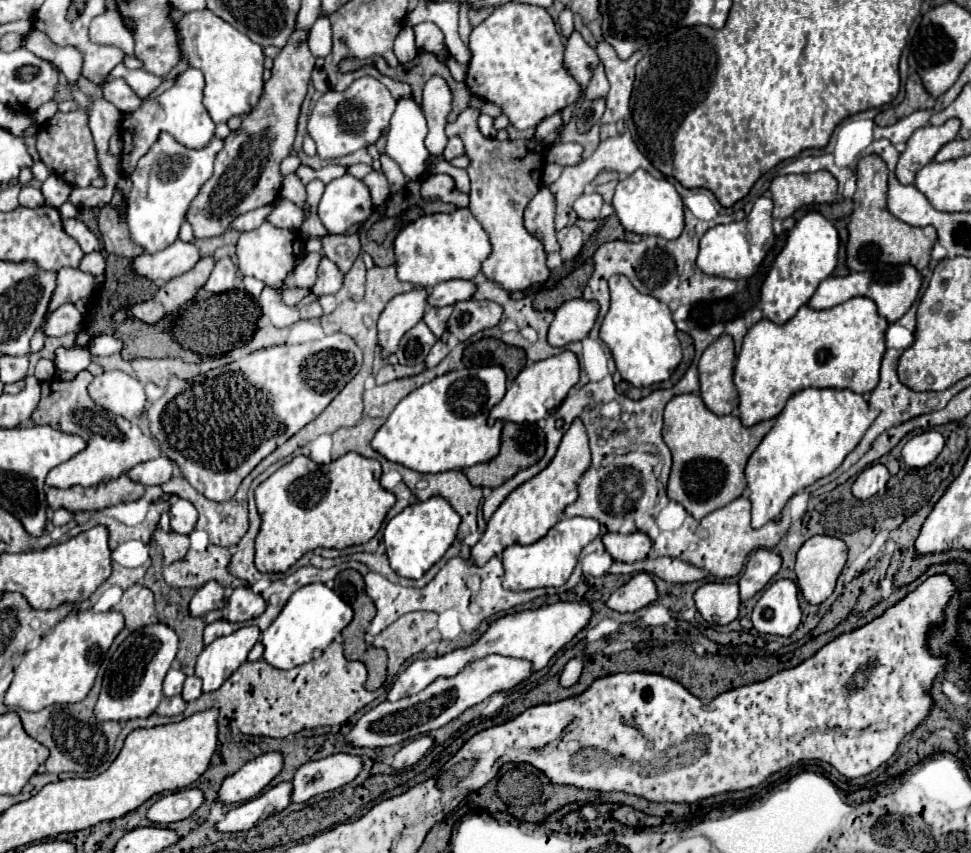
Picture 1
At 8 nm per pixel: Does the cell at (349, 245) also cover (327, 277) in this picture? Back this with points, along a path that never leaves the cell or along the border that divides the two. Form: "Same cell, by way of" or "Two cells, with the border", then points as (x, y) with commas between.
Two cells, with the border (323, 255), (326, 255), (332, 262), (335, 262), (336, 266), (344, 273)

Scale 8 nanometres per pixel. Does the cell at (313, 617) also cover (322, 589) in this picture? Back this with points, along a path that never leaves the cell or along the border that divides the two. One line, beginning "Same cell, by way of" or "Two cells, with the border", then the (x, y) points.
Same cell, by way of (322, 603)

